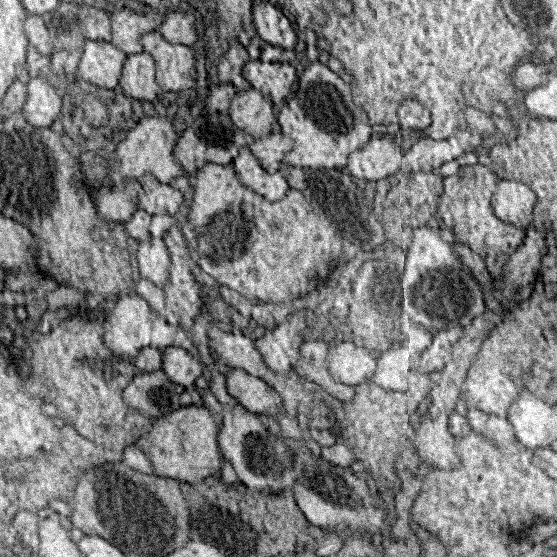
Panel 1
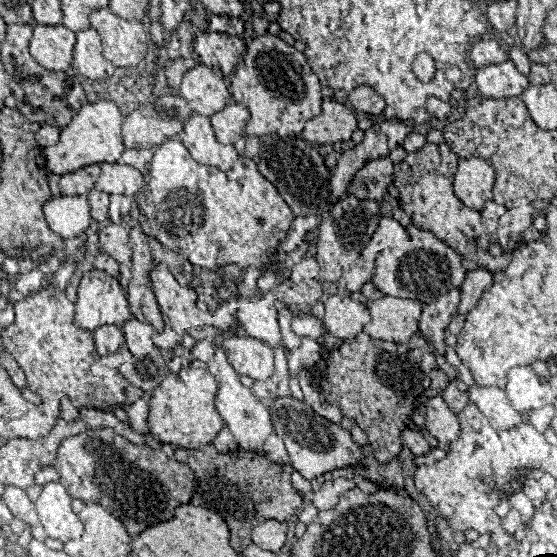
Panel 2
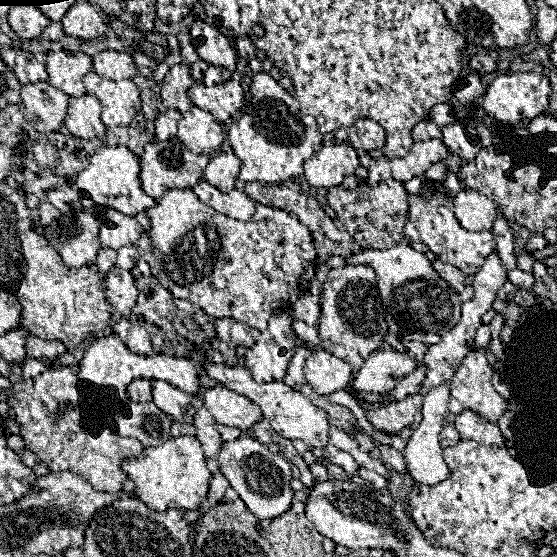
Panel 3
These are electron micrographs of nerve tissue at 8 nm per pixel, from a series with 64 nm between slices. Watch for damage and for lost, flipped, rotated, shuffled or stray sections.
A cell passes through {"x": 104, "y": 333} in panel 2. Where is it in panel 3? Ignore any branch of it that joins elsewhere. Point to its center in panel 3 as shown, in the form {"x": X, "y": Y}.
{"x": 140, "y": 390}

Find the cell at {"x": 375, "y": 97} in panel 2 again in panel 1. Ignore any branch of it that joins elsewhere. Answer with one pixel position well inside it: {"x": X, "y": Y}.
{"x": 412, "y": 114}

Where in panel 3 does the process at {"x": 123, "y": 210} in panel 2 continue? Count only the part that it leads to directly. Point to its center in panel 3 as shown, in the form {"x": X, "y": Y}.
{"x": 127, "y": 258}

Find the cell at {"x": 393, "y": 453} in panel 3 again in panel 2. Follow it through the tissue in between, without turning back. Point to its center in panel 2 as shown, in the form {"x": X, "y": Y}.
{"x": 416, "y": 442}

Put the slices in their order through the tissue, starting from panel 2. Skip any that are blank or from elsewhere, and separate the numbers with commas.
2, 1, 3

